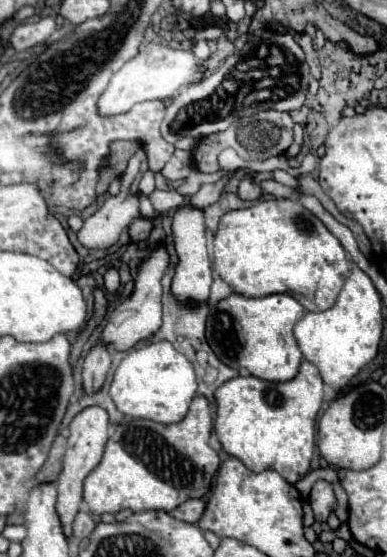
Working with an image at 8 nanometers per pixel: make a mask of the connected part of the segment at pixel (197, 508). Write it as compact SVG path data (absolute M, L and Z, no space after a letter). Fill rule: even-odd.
M186 500L178 508L174 508L170 514L182 522L198 522L204 512L204 502L202 500Z

